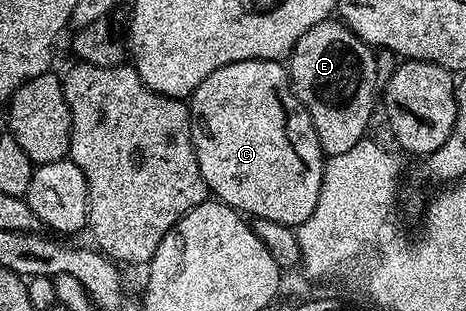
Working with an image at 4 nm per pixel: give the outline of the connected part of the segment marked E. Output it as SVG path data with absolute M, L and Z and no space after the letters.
M340 20L315 24L315 28L295 44L287 59L289 80L311 116L322 154L348 152L366 137L368 130L365 129L373 118L373 93L379 90L376 56L371 47L356 38Z

